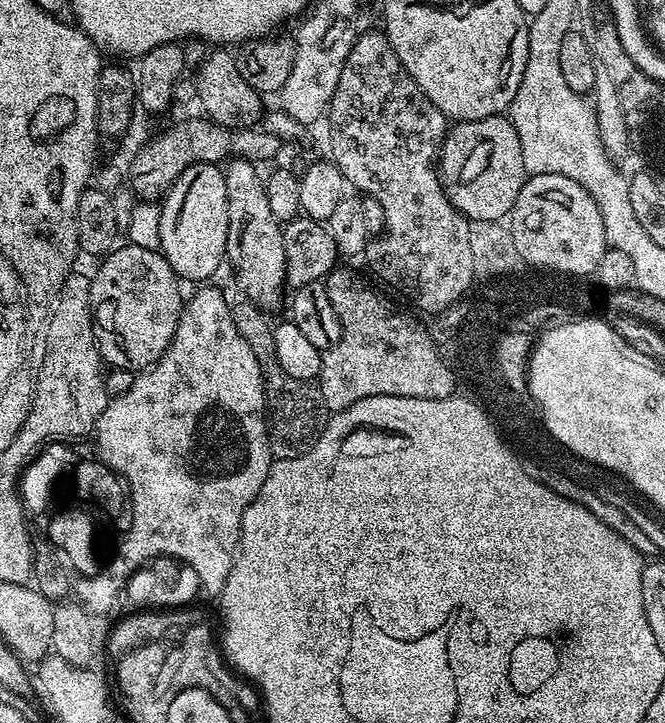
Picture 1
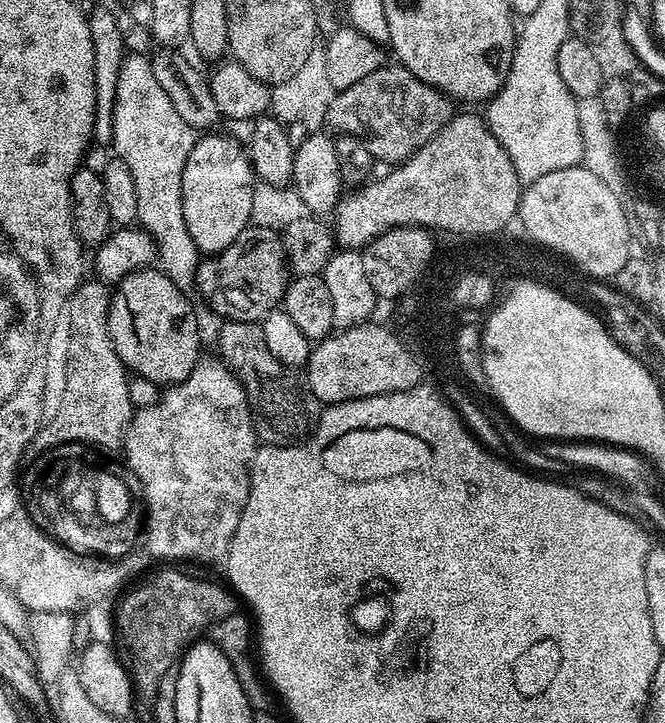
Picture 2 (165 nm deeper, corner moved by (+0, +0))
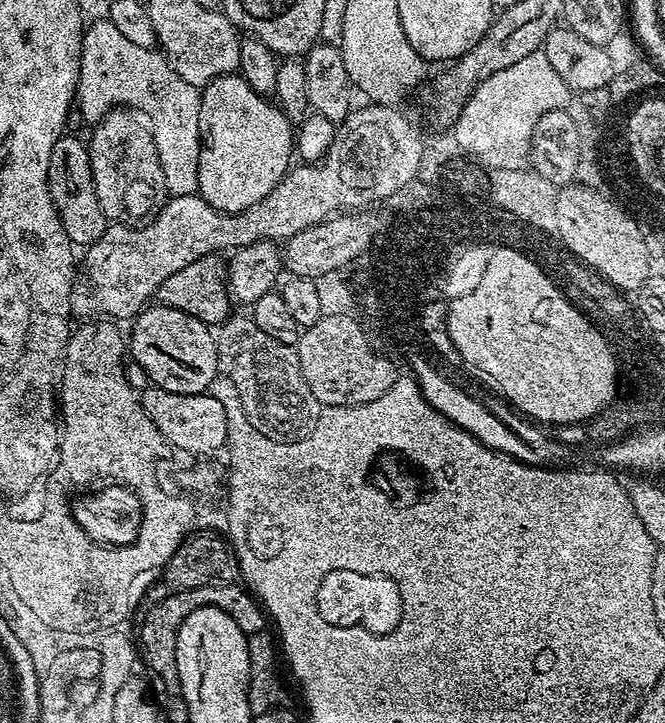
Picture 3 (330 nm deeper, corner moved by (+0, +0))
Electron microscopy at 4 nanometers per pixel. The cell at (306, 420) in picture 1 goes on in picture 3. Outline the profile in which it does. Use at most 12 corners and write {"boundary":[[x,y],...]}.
{"boundary":[[247,315],[215,329],[250,426],[293,444],[322,406],[295,347]]}

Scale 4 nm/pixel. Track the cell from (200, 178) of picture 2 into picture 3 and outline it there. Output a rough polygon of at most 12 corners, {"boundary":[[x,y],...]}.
{"boundary":[[239,74],[200,93],[198,194],[219,212],[266,198],[294,124]]}

